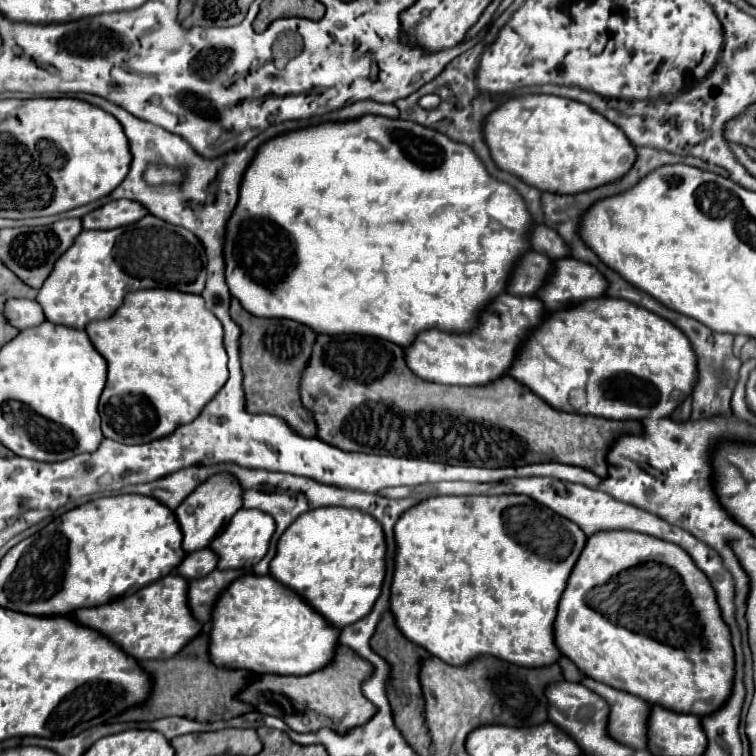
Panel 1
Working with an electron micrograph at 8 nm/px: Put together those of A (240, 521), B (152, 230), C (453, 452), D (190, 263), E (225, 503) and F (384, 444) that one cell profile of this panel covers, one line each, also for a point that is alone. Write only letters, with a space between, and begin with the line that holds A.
A
B D
C F
E

